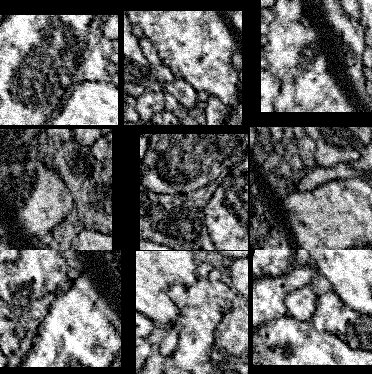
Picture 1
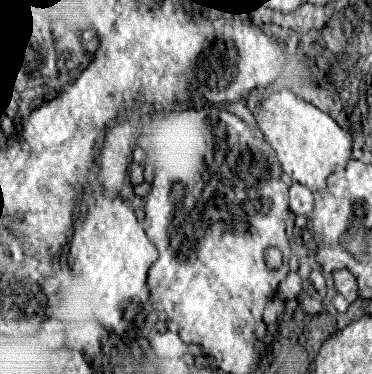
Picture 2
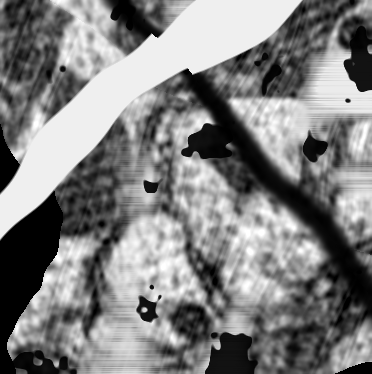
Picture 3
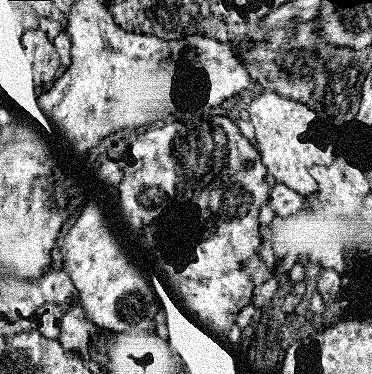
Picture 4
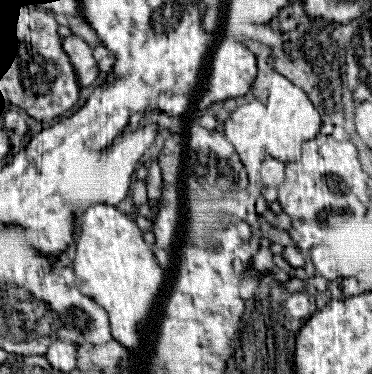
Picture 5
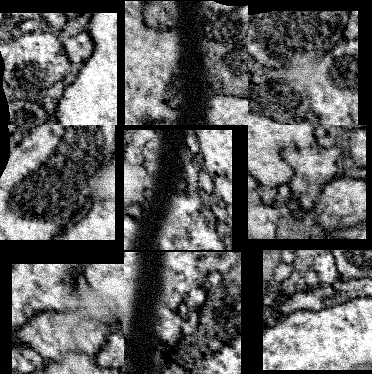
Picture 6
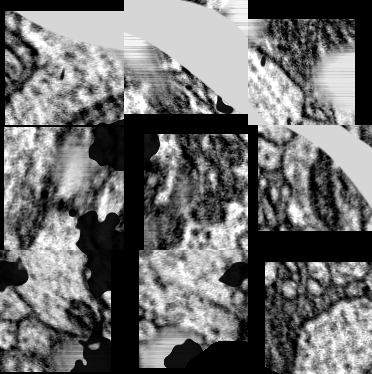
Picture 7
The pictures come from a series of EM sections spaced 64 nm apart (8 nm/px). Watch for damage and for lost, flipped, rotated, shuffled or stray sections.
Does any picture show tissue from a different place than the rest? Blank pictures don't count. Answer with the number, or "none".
none

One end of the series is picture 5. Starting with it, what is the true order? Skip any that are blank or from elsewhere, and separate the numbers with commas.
5, 2, 7, 4, 1, 6, 3

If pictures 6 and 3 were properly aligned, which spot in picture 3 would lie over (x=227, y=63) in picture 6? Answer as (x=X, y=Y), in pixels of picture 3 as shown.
(x=240, y=65)

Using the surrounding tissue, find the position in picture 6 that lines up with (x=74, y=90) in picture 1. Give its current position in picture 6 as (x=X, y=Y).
(x=92, y=200)

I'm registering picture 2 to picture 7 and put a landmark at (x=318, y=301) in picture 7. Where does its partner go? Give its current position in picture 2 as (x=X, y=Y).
(x=341, y=315)

